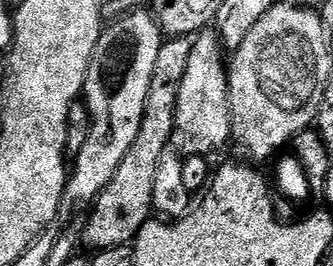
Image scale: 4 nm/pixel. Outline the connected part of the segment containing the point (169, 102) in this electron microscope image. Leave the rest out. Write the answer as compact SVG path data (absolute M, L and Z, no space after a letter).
M174 36L165 39L158 50L158 58L154 65L154 78L150 78L150 94L146 94L146 110L142 118L142 126L138 130L138 138L134 138L130 150L126 150L126 158L122 158L118 170L114 170L114 178L100 192L100 197L91 205L92 217L84 228L82 244L91 250L101 248L117 248L123 244L131 245L135 241L138 230L147 224L154 209L154 177L158 174L158 162L162 162L162 154L170 142L172 132L176 128L176 103L178 90L182 90L182 78L186 78L186 65L190 62L192 40L186 36Z

